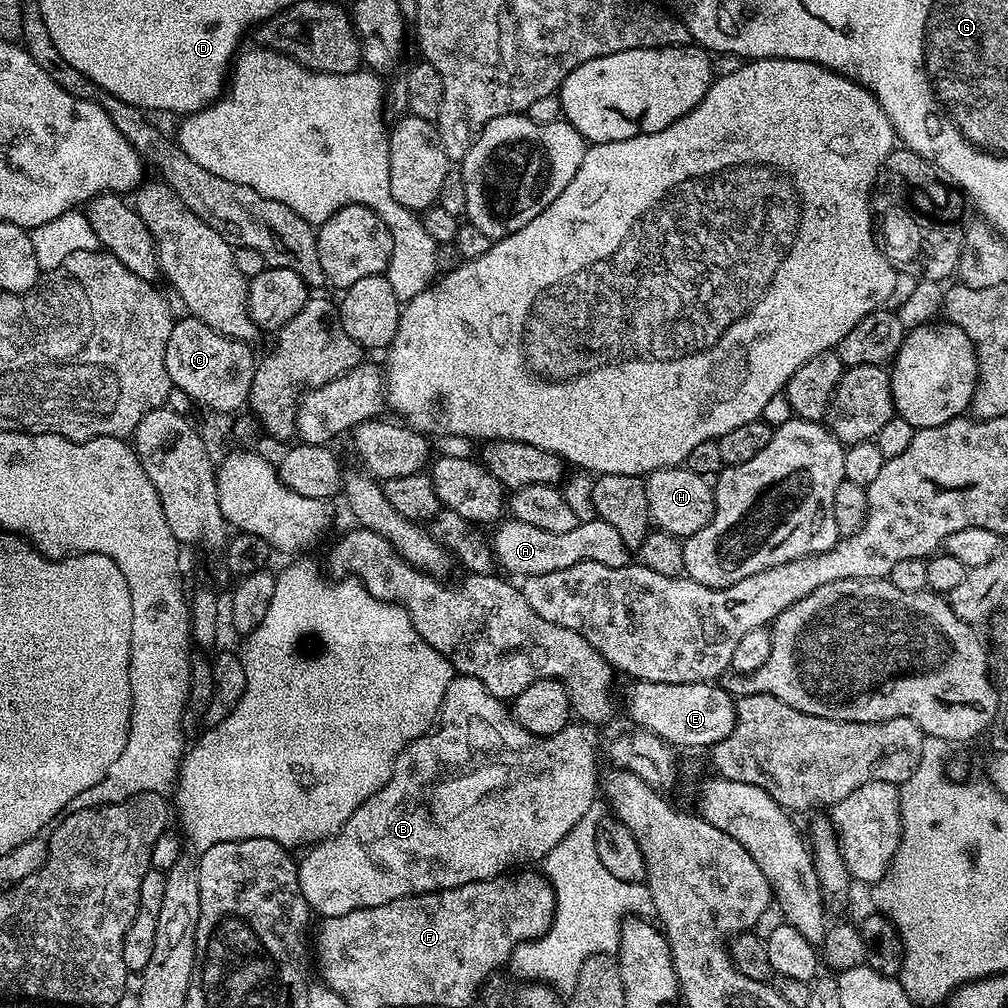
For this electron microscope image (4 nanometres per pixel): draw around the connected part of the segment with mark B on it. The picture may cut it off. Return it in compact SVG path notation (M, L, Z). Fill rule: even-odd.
M459 674L453 675L450 686L444 695L444 701L440 707L438 723L431 731L420 736L417 740L410 741L408 745L398 754L396 758L396 765L393 768L393 773L390 774L389 780L384 786L369 798L368 801L362 802L352 816L341 827L340 831L334 833L330 838L321 840L319 843L313 843L311 847L303 853L304 857L299 857L298 867L300 869L300 885L302 886L302 894L306 898L309 909L313 913L316 912L320 918L327 918L329 916L341 916L342 914L350 914L350 910L358 910L359 908L369 908L370 906L382 906L394 902L403 896L420 896L423 892L441 892L443 888L457 888L463 884L470 882L478 882L479 880L492 880L496 876L503 877L509 870L519 869L521 866L532 866L535 862L543 861L545 856L550 854L550 850L554 850L554 846L558 846L558 842L562 842L562 838L566 838L566 834L570 834L570 830L574 830L574 826L578 826L578 818L582 818L582 814L586 814L586 810L590 810L590 806L598 798L598 776L596 780L596 732L597 729L593 725L585 724L583 722L570 722L561 732L553 736L535 736L527 732L516 717L512 715L509 705L505 701L499 700L494 694L490 694L490 690L486 690L486 686L482 686L482 682L478 682L478 678L470 678L469 676L462 676Z

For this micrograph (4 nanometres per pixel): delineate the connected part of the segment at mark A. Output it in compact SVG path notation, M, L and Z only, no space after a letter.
M511 518L495 525L490 543L499 567L509 577L527 578L538 574L550 574L554 570L566 570L578 562L602 562L602 566L626 566L630 563L630 546L622 540L622 534L599 518L585 519L566 534L550 534L550 530L538 530L538 526L526 526L521 520Z

